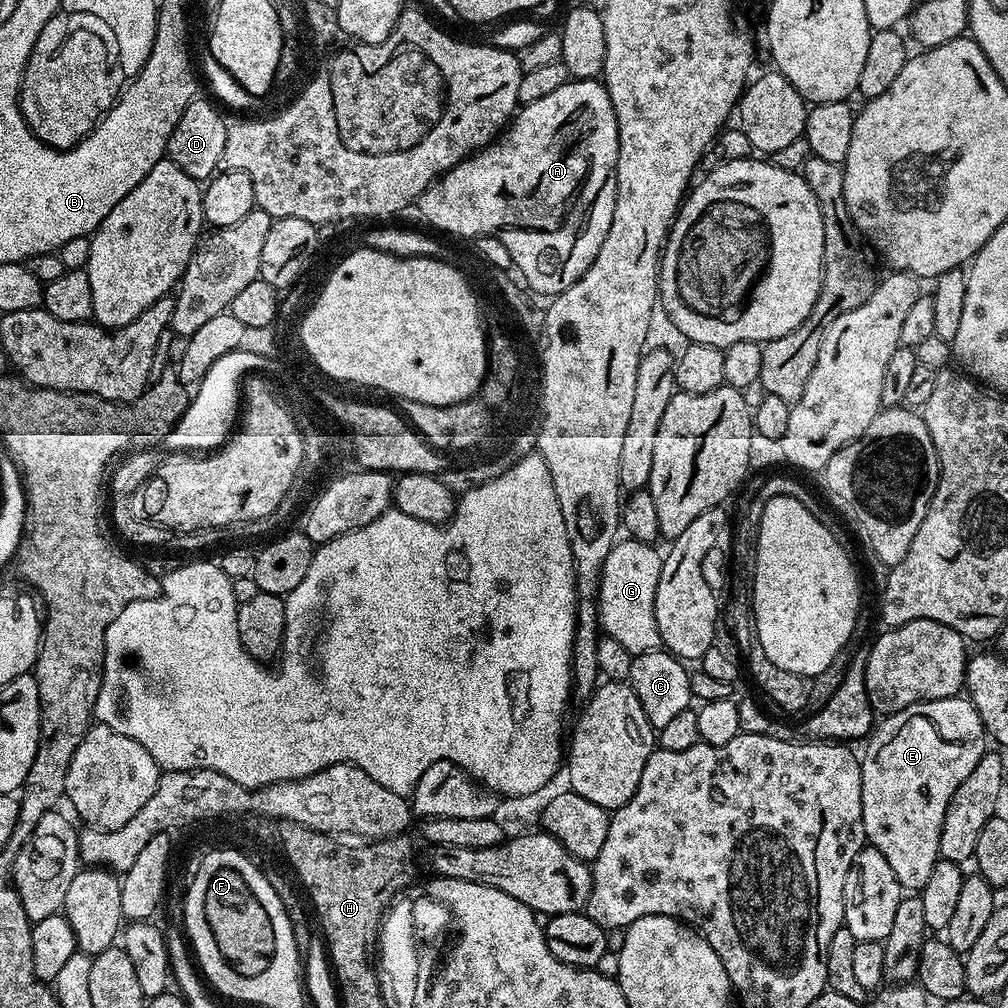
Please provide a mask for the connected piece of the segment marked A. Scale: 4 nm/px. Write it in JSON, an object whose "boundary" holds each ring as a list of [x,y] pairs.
{"boundary":[[[569,79],[568,83],[558,86],[546,98],[538,98],[538,102],[530,102],[523,105],[515,113],[514,119],[507,125],[506,131],[497,136],[492,143],[488,144],[481,151],[471,155],[468,159],[456,164],[449,172],[445,172],[428,191],[420,195],[418,209],[436,228],[449,232],[452,236],[496,236],[506,250],[510,250],[515,271],[524,275],[523,283],[533,293],[541,292],[544,298],[551,298],[560,292],[566,291],[598,258],[598,250],[602,250],[602,242],[606,238],[606,230],[610,230],[610,222],[614,218],[614,202],[616,201],[616,159],[618,158],[618,122],[614,114],[614,106],[610,102],[610,94],[607,88],[599,79],[578,80]]]}

